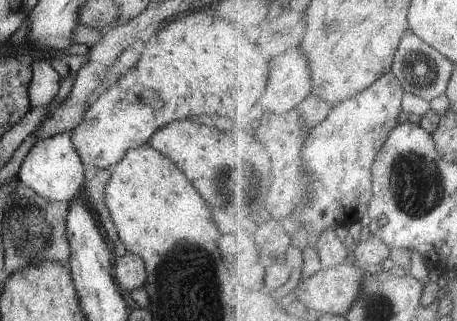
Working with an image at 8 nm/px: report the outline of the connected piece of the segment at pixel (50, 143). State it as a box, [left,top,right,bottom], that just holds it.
[16,133,84,202]

